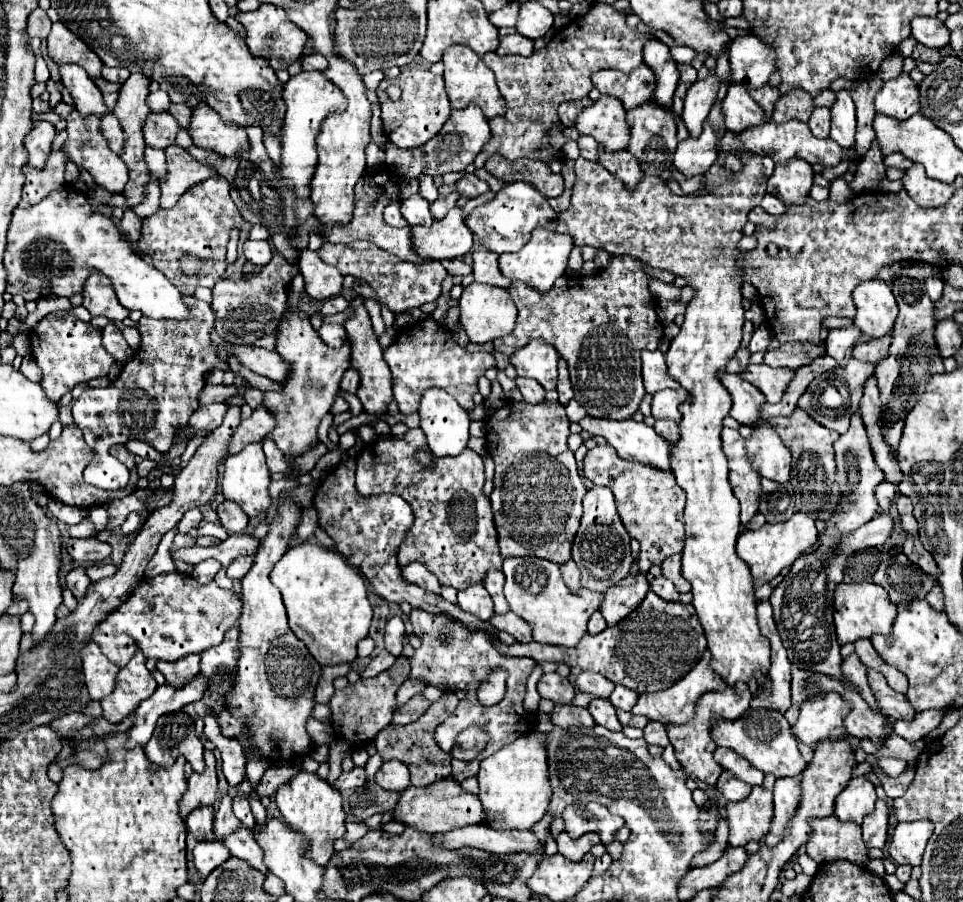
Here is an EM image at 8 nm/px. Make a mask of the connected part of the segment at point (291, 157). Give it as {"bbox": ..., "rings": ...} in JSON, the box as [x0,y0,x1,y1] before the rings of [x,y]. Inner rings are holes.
{"bbox":[277,72,347,200],"rings":[[[299,72],[293,76],[283,88],[283,100],[287,106],[285,120],[281,126],[281,164],[277,166],[283,180],[293,184],[293,192],[299,200],[307,200],[311,194],[311,178],[317,166],[317,134],[321,130],[321,122],[333,114],[347,108],[347,100],[343,92],[327,80],[321,72]]]}

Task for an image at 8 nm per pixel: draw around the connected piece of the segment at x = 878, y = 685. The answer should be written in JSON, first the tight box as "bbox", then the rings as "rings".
{"bbox":[867,668,911,720],"rings":[[[867,668],[867,680],[869,680],[869,686],[871,686],[875,698],[877,698],[881,714],[885,714],[891,720],[899,720],[899,718],[905,718],[909,714],[911,704],[907,702],[907,698],[903,694],[895,692],[887,684],[885,676],[879,670]]]}

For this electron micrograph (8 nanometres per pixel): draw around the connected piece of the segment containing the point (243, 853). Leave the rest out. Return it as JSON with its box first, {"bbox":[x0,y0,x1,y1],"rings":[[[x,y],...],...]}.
{"bbox":[221,826,267,874],"rings":[[[241,826],[239,830],[235,830],[235,834],[229,834],[227,838],[221,840],[231,856],[237,856],[237,858],[243,858],[249,866],[255,866],[257,870],[261,870],[263,874],[267,872],[267,866],[263,864],[263,850],[261,846],[255,842],[253,838],[253,832],[247,830],[245,826]]]}

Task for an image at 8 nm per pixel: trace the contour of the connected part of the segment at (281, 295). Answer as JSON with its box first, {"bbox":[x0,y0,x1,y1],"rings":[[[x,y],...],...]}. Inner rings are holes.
{"bbox":[211,252,299,344],"rings":[[[273,252],[273,258],[267,266],[261,268],[257,276],[239,278],[239,280],[219,280],[213,286],[211,308],[217,312],[215,332],[229,344],[253,344],[259,338],[277,330],[285,310],[287,310],[287,284],[299,274],[295,262],[289,262],[279,252]]]}

